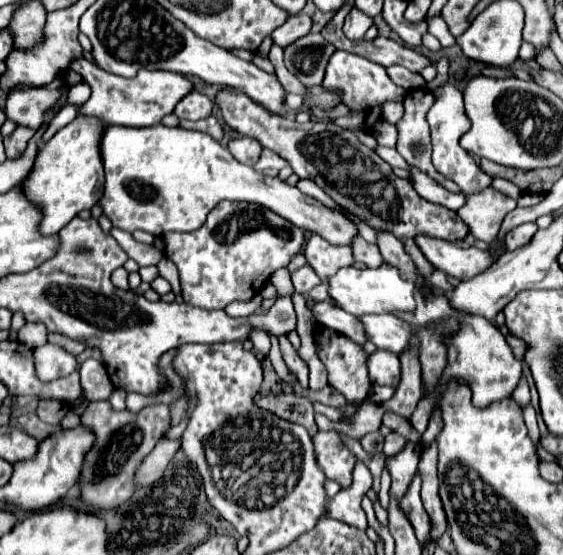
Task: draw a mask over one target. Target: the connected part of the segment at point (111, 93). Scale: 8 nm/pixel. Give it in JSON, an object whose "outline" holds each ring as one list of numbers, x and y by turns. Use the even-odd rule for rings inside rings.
{"outline":[[72,58,68,70,82,70,84,82,90,84,92,96,86,104,82,104,82,114,86,116,98,116,106,120,108,124,120,124,120,126,132,126,132,128,144,128,144,126,156,126,166,114,174,112,174,106,194,90,194,84,184,76,176,72,164,72,164,70,140,70,134,78,120,78,108,72,100,72,88,58]]}

